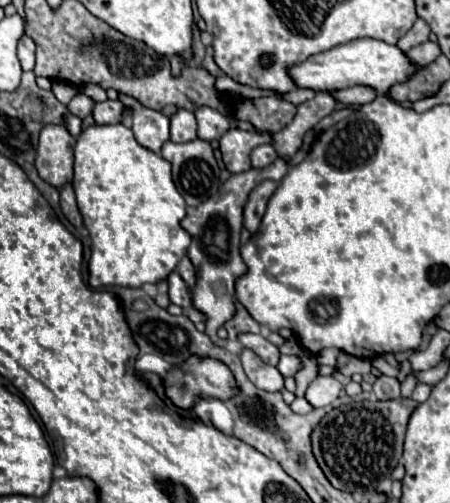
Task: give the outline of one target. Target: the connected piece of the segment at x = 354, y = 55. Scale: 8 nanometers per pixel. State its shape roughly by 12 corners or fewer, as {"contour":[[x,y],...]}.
{"contour":[[379,39],[337,45],[291,69],[297,87],[387,93],[417,65]]}

